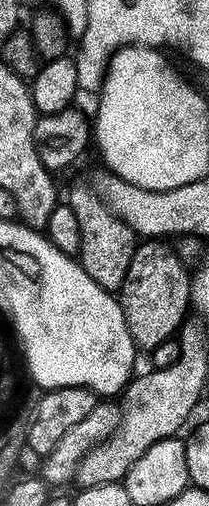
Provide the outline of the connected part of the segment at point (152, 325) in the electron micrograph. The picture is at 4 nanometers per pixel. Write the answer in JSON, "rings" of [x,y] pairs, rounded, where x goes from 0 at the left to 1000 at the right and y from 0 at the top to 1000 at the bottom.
{"rings":[[[713,472],[670,478],[617,524],[608,553],[579,569],[589,625],[651,688],[722,696],[770,674],[842,668],[880,630],[923,607],[919,538],[895,538],[876,512],[813,488],[813,478]]]}

